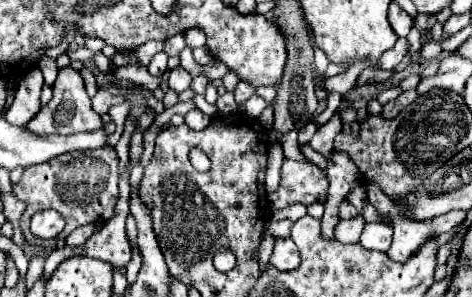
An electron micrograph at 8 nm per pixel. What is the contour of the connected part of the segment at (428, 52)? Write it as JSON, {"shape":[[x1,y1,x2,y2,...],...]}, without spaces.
{"shape":[[428,42,428,44,424,44,422,50,420,50,420,62,430,60,430,58,436,58,440,52,442,52,440,42]]}

